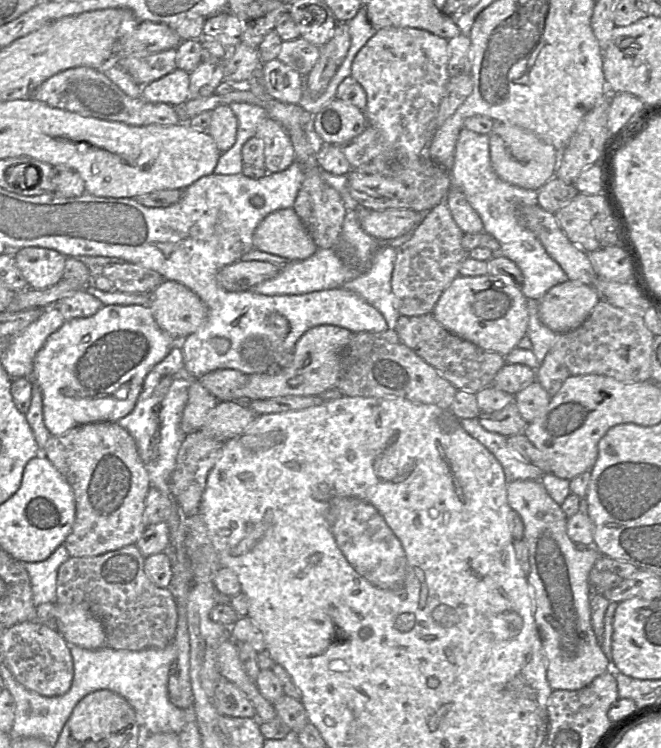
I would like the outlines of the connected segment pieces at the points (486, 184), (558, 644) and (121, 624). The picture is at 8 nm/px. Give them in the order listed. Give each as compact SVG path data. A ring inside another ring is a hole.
M463 128L457 139L454 163L449 173L452 187L456 187L464 193L469 204L480 216L484 226L483 232L496 238L500 243L499 253L513 261L520 268L523 275L523 283L520 288L527 299L540 300L552 287L569 279L561 266L547 253L534 232L521 224L516 217L515 210L518 206L538 204L537 190L521 188L509 184L498 177L491 164L490 136L488 134L478 134Z
M540 480L510 481L507 499L510 508L519 514L524 523L523 539L528 546L530 561L527 579L535 598L535 620L545 651L548 683L552 690L579 690L611 668L611 662L603 652L591 623L590 575L600 553L592 549L576 549L567 535L568 518Z
M135 544L98 556L69 557L58 569L56 603L82 607L96 617L103 625L106 647L128 651L164 648L176 635L177 606L169 588L160 588L149 580L144 561Z

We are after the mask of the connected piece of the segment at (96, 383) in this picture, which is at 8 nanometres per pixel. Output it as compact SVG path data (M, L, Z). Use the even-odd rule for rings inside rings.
M103 305L90 317L65 321L36 354L31 375L41 389L43 422L49 434L58 436L78 425L117 422L127 416L136 405L148 373L176 343L159 327L147 305Z

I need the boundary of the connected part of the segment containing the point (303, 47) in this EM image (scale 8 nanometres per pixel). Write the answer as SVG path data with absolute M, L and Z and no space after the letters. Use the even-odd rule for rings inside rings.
M303 38L282 42L277 59L301 76L307 76L321 56L321 48Z

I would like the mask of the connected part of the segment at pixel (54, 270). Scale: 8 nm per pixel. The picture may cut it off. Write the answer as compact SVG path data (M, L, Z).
M24 247L14 254L16 264L28 288L43 290L57 284L63 277L67 257L54 249Z

